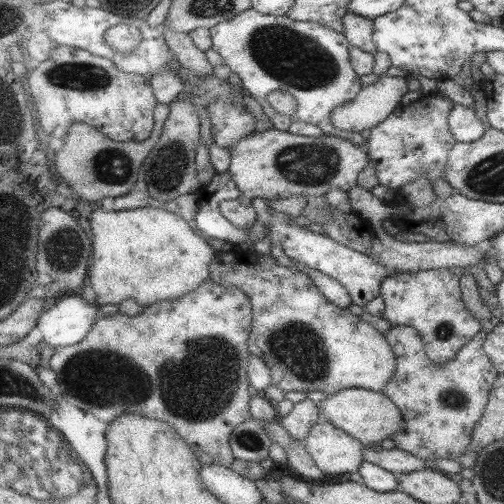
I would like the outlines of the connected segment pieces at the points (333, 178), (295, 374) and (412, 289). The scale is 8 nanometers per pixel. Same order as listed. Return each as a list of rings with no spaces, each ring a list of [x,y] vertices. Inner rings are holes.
[[[274,128],[264,132],[255,130],[234,144],[229,153],[228,173],[246,200],[325,195],[333,188],[349,192],[357,184],[360,172],[370,164],[366,150],[344,138],[324,134],[302,136]]]
[[[238,248],[217,251],[209,271],[211,280],[216,284],[226,288],[238,287],[250,299],[253,321],[248,346],[251,354],[262,358],[269,366],[272,385],[288,392],[295,390],[307,393],[320,390],[330,395],[346,388],[366,388],[380,392],[391,381],[397,369],[397,360],[387,341],[386,333],[380,333],[374,327],[374,321],[366,322],[361,316],[352,315],[348,307],[342,308],[330,302],[313,283],[308,273],[296,267],[278,265],[271,254],[245,258]]]
[[[447,268],[396,272],[381,282],[380,296],[384,299],[385,309],[378,318],[388,320],[391,327],[413,326],[420,333],[433,365],[440,366],[452,360],[473,336],[482,331],[482,325],[470,315],[462,301],[460,291],[460,277]]]

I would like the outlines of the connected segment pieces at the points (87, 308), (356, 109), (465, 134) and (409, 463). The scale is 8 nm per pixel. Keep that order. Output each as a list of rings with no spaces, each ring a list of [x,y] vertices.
[[[81,293],[63,294],[38,319],[43,340],[57,349],[78,344],[95,325],[100,305],[87,302]]]
[[[380,75],[379,80],[362,87],[354,101],[344,102],[332,111],[331,119],[340,130],[362,133],[378,126],[409,92],[407,78]]]
[[[453,103],[449,114],[449,127],[458,142],[478,140],[488,128],[478,119],[474,108]]]
[[[365,447],[363,455],[368,462],[381,466],[391,473],[408,473],[427,468],[424,459],[399,448],[382,449],[382,451],[377,452],[371,447]]]

